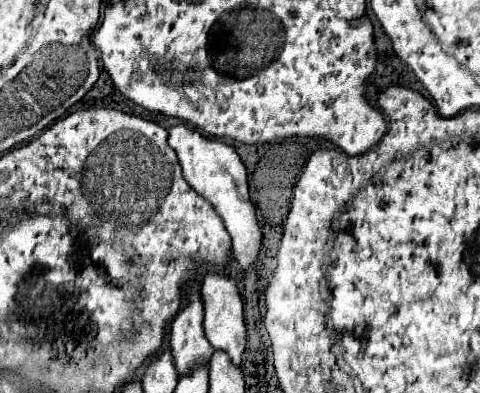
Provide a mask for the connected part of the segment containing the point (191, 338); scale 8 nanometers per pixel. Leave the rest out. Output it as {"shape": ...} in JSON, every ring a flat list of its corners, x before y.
{"shape":[[193,289,189,305,183,307,173,319,169,343,179,377,191,373,199,365,209,363,213,347,203,333,203,303,197,289]]}

